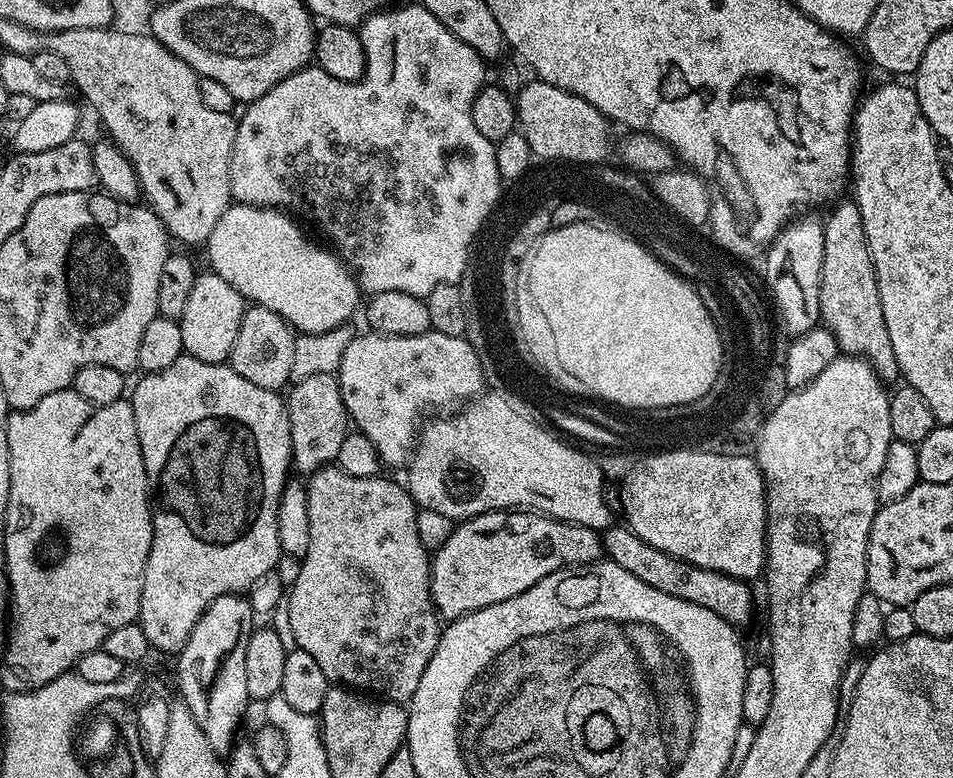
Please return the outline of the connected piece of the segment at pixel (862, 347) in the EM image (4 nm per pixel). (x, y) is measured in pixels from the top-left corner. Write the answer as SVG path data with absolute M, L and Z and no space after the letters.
M848 198L848 200L841 199L839 202L831 205L828 220L823 221L824 225L824 253L822 254L822 278L820 279L820 319L823 327L827 328L829 332L834 334L836 339L836 347L841 353L858 356L865 360L866 363L876 371L876 375L885 382L891 382L892 379L897 379L900 376L900 367L894 358L894 346L890 346L890 334L886 330L886 322L882 318L882 298L878 298L878 282L876 281L876 271L874 270L874 262L872 255L868 249L868 239L866 238L866 230L862 226L862 214L860 207L856 204L855 199Z

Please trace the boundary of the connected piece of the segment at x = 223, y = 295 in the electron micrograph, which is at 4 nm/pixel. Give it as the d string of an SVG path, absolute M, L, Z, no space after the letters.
M211 270L205 272L205 276L204 273L197 275L186 310L182 310L179 318L182 342L187 355L207 364L223 364L231 357L234 338L238 338L238 326L242 326L246 301L234 286L230 286L230 282L226 282L226 278Z

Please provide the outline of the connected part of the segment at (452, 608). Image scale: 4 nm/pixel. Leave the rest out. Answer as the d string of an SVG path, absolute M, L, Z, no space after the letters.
M501 510L483 512L453 527L450 538L441 548L435 549L432 561L432 605L441 621L451 622L474 610L494 606L494 602L506 602L522 590L530 590L534 582L542 582L550 574L563 568L575 568L582 564L594 564L602 556L602 536L595 528L583 528L580 524L568 524L554 520L535 510Z

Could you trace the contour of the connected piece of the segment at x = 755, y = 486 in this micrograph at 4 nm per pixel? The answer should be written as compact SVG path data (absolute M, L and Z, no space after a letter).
M688 449L656 452L650 463L640 467L630 481L627 481L628 509L622 512L627 527L631 528L634 534L638 534L638 538L642 538L642 542L650 542L650 546L654 546L674 558L690 562L694 568L714 570L718 574L726 574L730 578L738 578L745 582L752 582L755 576L757 579L764 571L764 561L768 554L768 503L764 489L764 471L760 469L760 465L751 455L736 455L726 452L695 452Z

